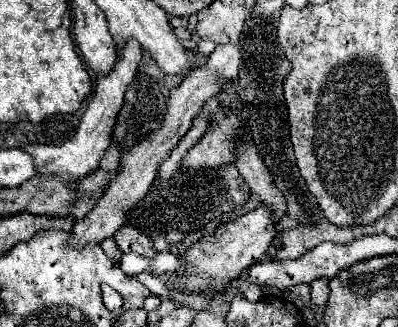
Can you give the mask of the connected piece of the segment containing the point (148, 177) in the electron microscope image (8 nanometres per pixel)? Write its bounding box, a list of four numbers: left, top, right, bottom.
[72,42,242,246]

